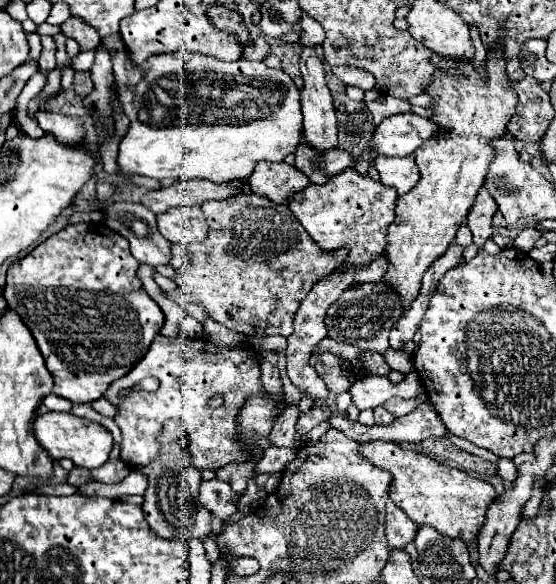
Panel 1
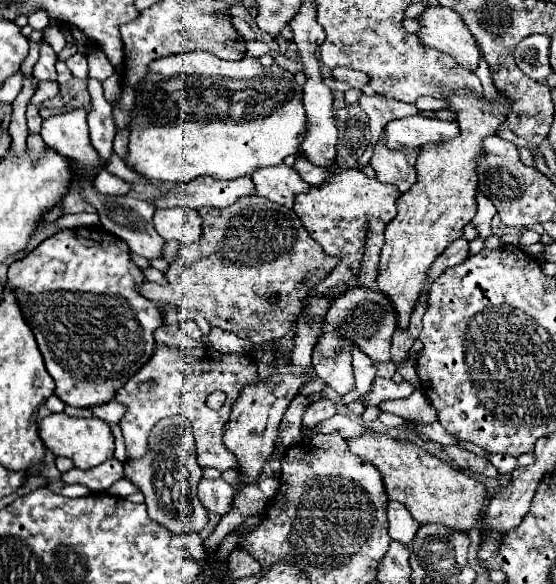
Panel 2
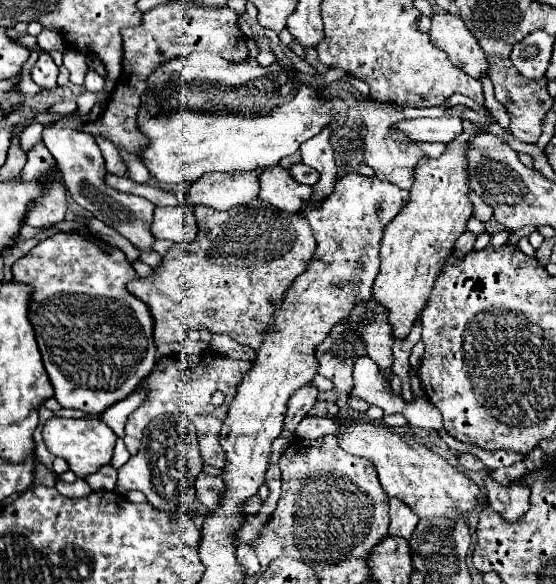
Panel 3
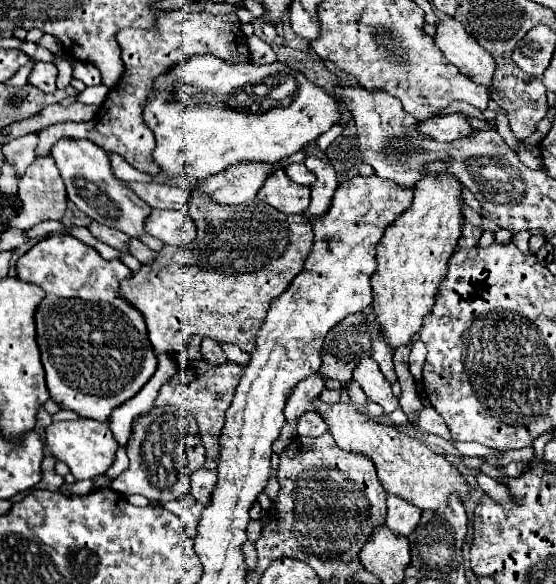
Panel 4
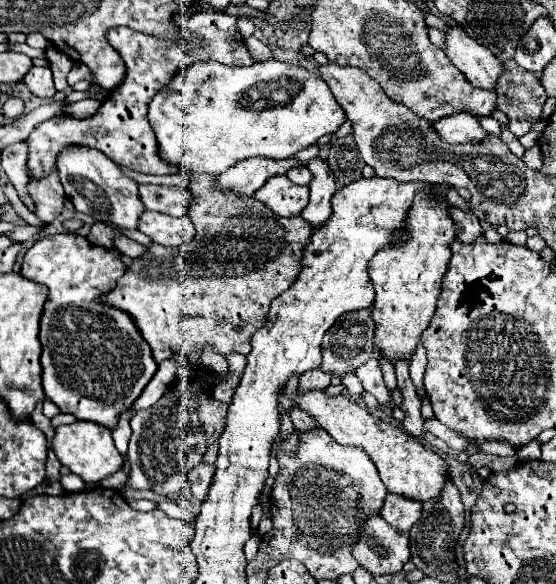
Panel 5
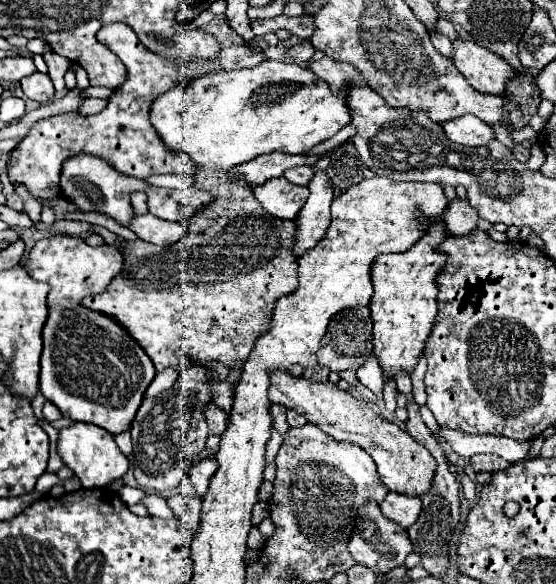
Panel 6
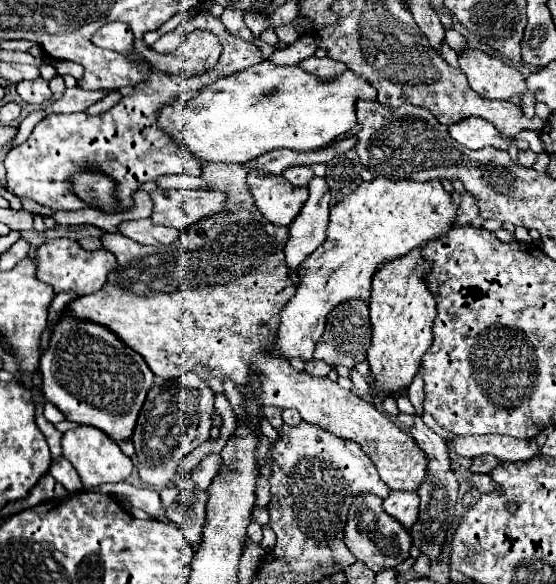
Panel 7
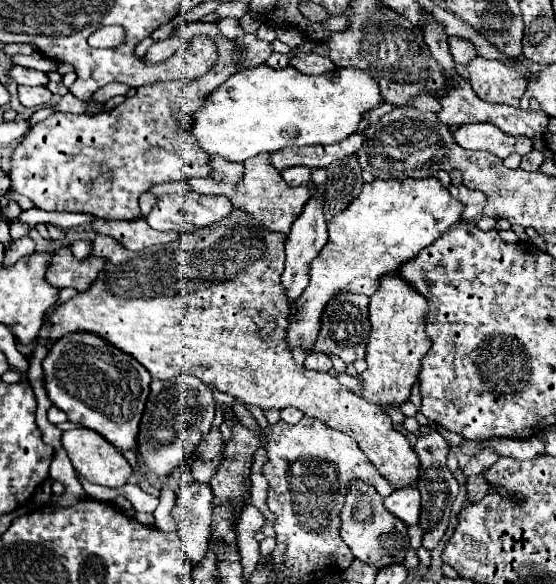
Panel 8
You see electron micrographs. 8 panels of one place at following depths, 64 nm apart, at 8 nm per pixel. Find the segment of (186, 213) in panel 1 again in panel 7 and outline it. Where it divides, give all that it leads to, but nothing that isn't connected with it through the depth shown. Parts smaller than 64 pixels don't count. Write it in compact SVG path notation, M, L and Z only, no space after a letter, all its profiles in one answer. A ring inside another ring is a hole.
M150 218L120 222L116 230L122 236L126 236L138 244L172 244L180 236L180 232L176 228L154 226Z

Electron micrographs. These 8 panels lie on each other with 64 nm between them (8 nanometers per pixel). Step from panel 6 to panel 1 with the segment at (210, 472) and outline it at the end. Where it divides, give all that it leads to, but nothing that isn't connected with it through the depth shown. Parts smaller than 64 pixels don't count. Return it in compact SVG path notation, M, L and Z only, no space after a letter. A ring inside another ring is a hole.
M214 478L208 482L200 484L200 502L218 518L226 520L230 514L234 514L236 502L238 502L238 494L234 494L234 490L230 488L230 484Z

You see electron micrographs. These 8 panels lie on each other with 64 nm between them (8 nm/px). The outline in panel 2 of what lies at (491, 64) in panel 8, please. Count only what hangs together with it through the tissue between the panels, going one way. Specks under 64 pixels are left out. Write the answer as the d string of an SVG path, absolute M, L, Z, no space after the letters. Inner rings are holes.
M428 6L428 10L420 14L420 22L422 30L418 32L418 38L426 46L450 54L470 72L478 68L480 48L460 14L444 6Z

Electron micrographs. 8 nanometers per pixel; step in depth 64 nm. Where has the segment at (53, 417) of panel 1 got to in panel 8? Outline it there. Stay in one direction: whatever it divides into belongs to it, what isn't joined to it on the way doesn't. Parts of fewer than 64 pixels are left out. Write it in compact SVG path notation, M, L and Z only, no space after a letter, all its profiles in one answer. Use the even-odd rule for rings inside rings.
M78 428L78 430L68 430L62 434L62 448L68 452L68 458L78 474L82 474L86 480L92 484L108 486L108 488L120 488L128 482L132 476L132 468L128 460L122 456L120 450L116 450L108 440L104 440L98 432Z

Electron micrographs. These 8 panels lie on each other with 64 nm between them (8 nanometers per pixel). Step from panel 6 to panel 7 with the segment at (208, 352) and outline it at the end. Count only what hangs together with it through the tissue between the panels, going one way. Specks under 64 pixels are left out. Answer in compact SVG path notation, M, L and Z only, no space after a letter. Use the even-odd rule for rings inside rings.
M204 164L202 178L212 190L220 190L228 196L228 210L192 224L186 230L188 244L178 238L172 246L156 248L136 244L126 236L110 232L102 234L102 248L116 256L118 266L108 274L104 288L72 300L64 308L66 316L72 316L74 320L92 320L110 328L110 332L114 332L128 348L144 356L152 374L158 378L174 380L184 372L196 372L202 380L230 378L242 396L256 396L260 406L276 406L282 410L296 408L306 422L318 424L342 438L350 438L360 444L390 490L418 490L426 476L428 460L412 436L402 432L374 404L366 402L350 390L340 388L338 382L330 380L328 376L320 378L304 370L298 372L282 356L274 354L280 308L284 308L284 304L296 294L284 260L288 228L262 220L262 214L252 204L252 196L246 188L246 168L242 164ZM250 368L252 374L260 376L260 394L256 394L250 386Z

